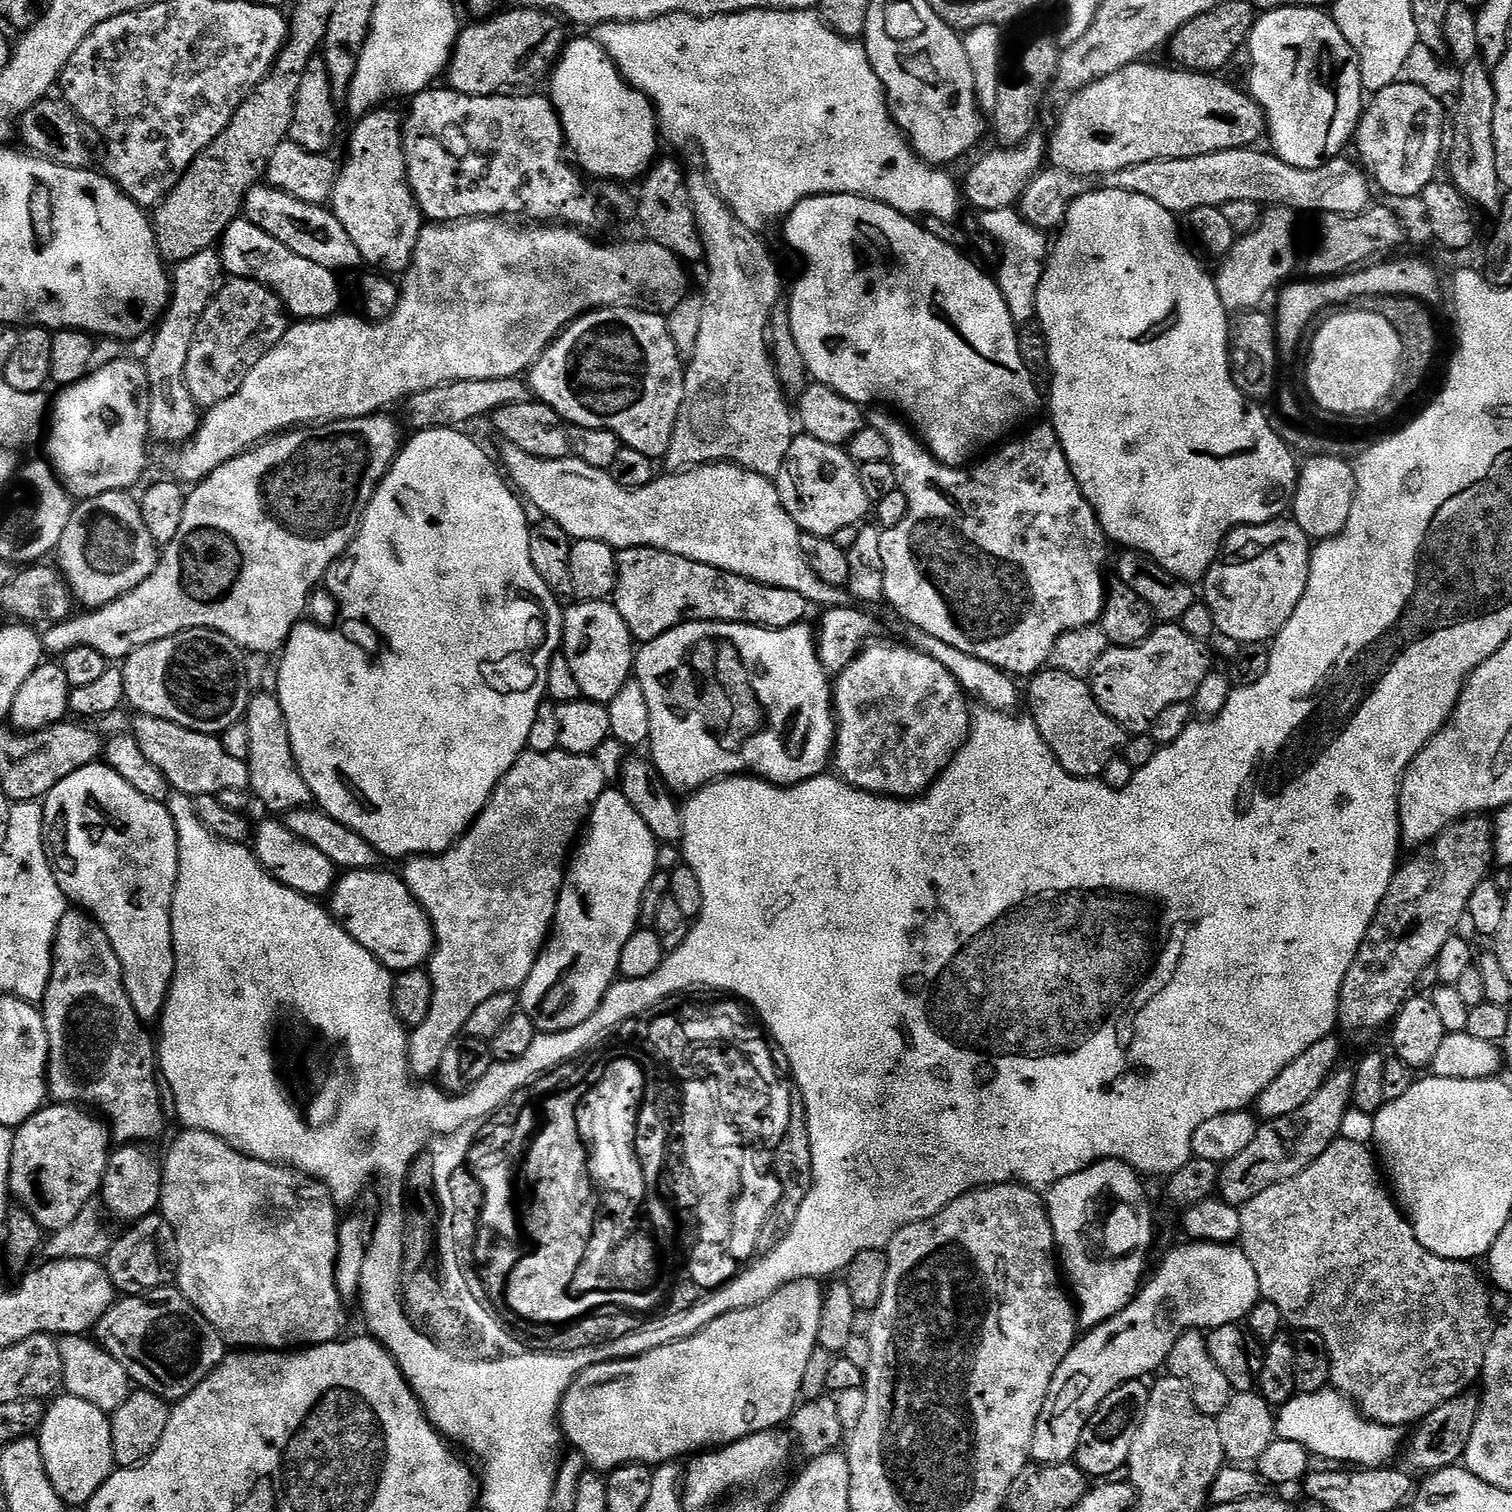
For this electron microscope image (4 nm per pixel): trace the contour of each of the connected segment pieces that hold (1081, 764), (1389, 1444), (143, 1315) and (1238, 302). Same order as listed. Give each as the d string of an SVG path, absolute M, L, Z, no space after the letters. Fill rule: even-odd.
M1048 666L1031 677L1027 684L1026 704L1028 700L1029 708L1027 711L1038 726L1038 734L1042 734L1046 746L1050 746L1054 758L1058 758L1061 766L1072 776L1103 777L1106 766L1110 766L1110 762L1114 762L1123 753L1126 733L1118 726L1118 722L1114 722L1114 718L1110 718L1110 714L1106 714L1106 710L1102 710L1102 706L1098 706L1089 681Z
M1325 1390L1323 1392L1309 1392L1307 1394L1297 1394L1292 1397L1292 1399L1285 1402L1285 1404L1276 1412L1276 1434L1277 1437L1281 1440L1289 1440L1290 1442L1298 1442L1304 1449L1308 1451L1313 1457L1321 1456L1321 1461L1324 1462L1339 1462L1344 1466L1359 1466L1360 1468L1382 1468L1393 1463L1392 1460L1396 1456L1396 1451L1401 1451L1402 1448L1402 1440L1400 1444L1400 1432L1401 1429L1399 1427L1390 1425L1390 1424L1379 1424L1377 1420L1370 1420L1367 1416L1364 1415L1363 1412L1360 1411L1359 1408L1356 1407L1355 1404L1352 1403L1351 1400L1345 1398L1342 1393L1337 1392L1335 1390Z
M179 1287L155 1288L140 1296L124 1296L117 1299L94 1329L95 1339L101 1348L117 1360L126 1370L129 1381L137 1389L153 1392L169 1402L185 1400L201 1382L226 1359L226 1341L204 1315L181 1294Z
M1279 206L1271 209L1272 217L1261 219L1259 227L1248 235L1241 235L1236 245L1223 257L1220 273L1215 273L1218 298L1222 298L1222 306L1229 313L1256 310L1268 296L1272 287L1283 285L1289 279L1292 267L1296 264L1296 248L1292 245L1292 236L1288 232L1280 232L1291 222L1293 213Z

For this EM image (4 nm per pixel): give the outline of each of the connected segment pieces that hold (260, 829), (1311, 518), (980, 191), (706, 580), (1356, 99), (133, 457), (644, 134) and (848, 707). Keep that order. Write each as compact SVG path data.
M268 819L272 820L262 821L257 828L255 825L254 835L250 840L250 848L257 862L275 880L282 882L282 886L286 886L303 896L313 898L327 897L332 889L335 888L338 879L336 864L330 862L330 858L326 858L326 854L322 854L322 850L317 850L315 846L302 842L302 838L298 838L298 834L291 832L279 819Z
M1314 456L1305 461L1298 472L1290 516L1298 526L1302 526L1309 541L1329 540L1344 529L1346 518L1350 518L1350 506L1354 506L1356 493L1356 474L1349 461L1333 456Z
M1033 134L1025 144L1016 148L996 148L994 152L982 157L976 166L969 172L962 194L965 201L976 207L977 211L990 211L1011 208L1019 203L1029 182L1043 169L1047 159L1045 137Z
M621 548L616 552L616 560L614 603L618 614L622 614L622 622L626 622L633 641L641 645L648 644L679 624L691 624L693 620L715 620L722 624L756 624L759 628L789 628L809 619L809 602L795 590L782 590L778 586L760 584L757 580L733 572L723 572L714 566L694 562L678 554L670 554L657 548Z
M1274 8L1265 11L1263 15L1257 19L1256 25L1252 28L1252 34L1248 38L1246 52L1252 55L1252 73L1248 76L1247 87L1250 89L1250 95L1253 100L1260 103L1260 108L1264 112L1266 121L1266 132L1272 136L1271 151L1282 162L1286 162L1295 168L1317 168L1322 166L1328 160L1337 159L1341 155L1340 152L1347 144L1353 143L1356 130L1360 126L1360 117L1366 107L1366 93L1362 86L1362 74L1360 73L1360 57L1350 46L1350 42L1346 42L1346 38L1342 34L1342 30L1338 30L1336 21L1332 19L1327 11L1318 8Z
M119 359L103 365L101 368L89 371L83 380L77 384L69 384L63 389L64 392L56 400L56 405L51 405L50 420L52 416L52 437L48 440L48 453L46 459L55 470L56 475L60 477L60 483L68 491L69 496L79 498L80 500L89 500L92 496L106 494L107 492L123 492L125 490L135 489L135 484L139 482L140 475L144 472L144 467L148 464L148 456L144 451L150 445L150 433L148 431L148 414L142 401L145 399L148 390L148 376L144 373L143 363L131 359Z
M591 38L585 40L569 39L565 43L564 51L552 70L550 77L550 99L560 123L564 125L564 138L575 163L585 173L601 176L604 182L625 182L643 177L657 159L656 136L658 140L658 121L656 109L651 100L638 89L633 88L616 69L616 64L602 46L598 46Z
M873 642L869 644L860 655L852 659L850 666L846 666L846 670L842 670L835 677L834 711L837 726L834 768L837 768L835 771L838 773L839 779L845 780L850 786L854 786L863 792L872 792L876 796L915 798L927 792L928 787L946 770L946 766L952 761L956 751L968 741L968 731L972 728L974 712L973 709L968 709L970 700L965 693L964 687L952 677L950 670L946 670L946 666L942 666L942 662L934 662L934 658L916 651L911 646L905 646L903 643L901 643L902 645L880 643Z

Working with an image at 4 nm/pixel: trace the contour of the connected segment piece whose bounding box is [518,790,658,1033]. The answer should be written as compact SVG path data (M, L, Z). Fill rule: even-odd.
M605 790L592 808L586 821L586 831L575 845L566 865L564 885L548 938L544 941L540 956L534 962L526 982L518 989L519 1011L525 1012L530 1022L534 1022L537 1033L570 1030L586 1022L586 1018L590 1018L590 1014L598 1010L602 998L608 993L608 987L617 979L622 946L626 946L630 934L638 927L643 890L658 871L656 848L658 849L658 841L654 834L650 834L650 826L642 822L638 810L630 806L623 792Z

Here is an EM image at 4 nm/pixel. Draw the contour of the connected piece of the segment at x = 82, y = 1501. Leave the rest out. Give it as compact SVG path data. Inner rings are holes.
M57 1395L47 1405L38 1439L46 1474L65 1504L87 1505L112 1476L116 1462L112 1449L112 1422L109 1413L98 1410L98 1406L90 1406L90 1402L82 1402L82 1398Z

